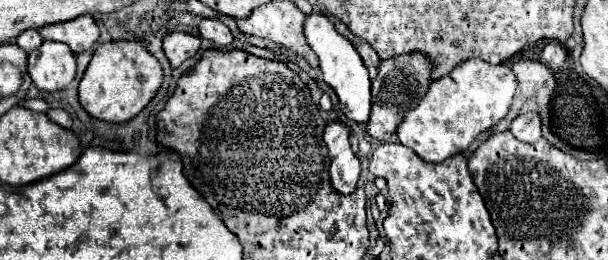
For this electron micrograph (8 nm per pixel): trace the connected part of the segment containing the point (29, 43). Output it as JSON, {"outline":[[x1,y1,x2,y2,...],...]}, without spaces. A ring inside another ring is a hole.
{"outline":[[28,29,28,31,24,31,24,33,20,33,20,35,16,37,16,45,18,45,20,49,24,49,26,53,34,51,36,47,40,47,42,41,44,41,44,39,38,35,36,29]]}

